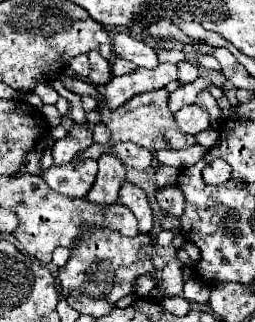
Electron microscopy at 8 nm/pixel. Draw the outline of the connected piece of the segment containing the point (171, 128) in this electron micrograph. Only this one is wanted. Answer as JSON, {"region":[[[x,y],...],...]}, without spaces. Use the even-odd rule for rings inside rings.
{"region":[[[60,76],[60,82],[68,88],[68,90],[78,90],[78,96],[82,94],[90,94],[92,98],[96,98],[98,106],[100,106],[100,116],[102,116],[102,122],[110,128],[112,132],[112,140],[110,144],[116,144],[116,142],[134,142],[138,146],[144,146],[152,152],[152,168],[158,170],[162,168],[162,164],[158,162],[156,158],[156,152],[162,150],[162,148],[170,148],[170,150],[182,150],[182,148],[188,148],[192,144],[196,144],[196,136],[194,134],[184,134],[176,120],[174,120],[174,114],[170,112],[168,108],[168,98],[170,98],[170,92],[160,88],[160,90],[154,90],[154,92],[142,92],[142,94],[136,94],[132,96],[126,104],[122,104],[120,108],[116,110],[110,110],[104,102],[104,96],[88,82],[82,82],[80,78],[70,78],[70,76]]]}

